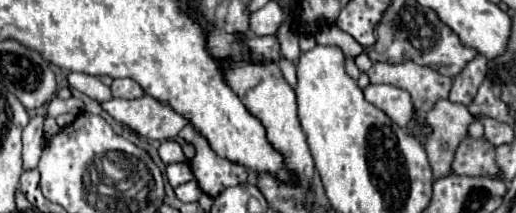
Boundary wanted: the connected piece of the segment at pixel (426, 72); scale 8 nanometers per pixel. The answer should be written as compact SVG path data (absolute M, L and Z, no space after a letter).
M413 61L403 63L373 63L367 71L371 83L387 83L405 89L411 95L415 109L425 115L439 99L447 99L451 91L451 79L435 73L435 69L419 67Z

